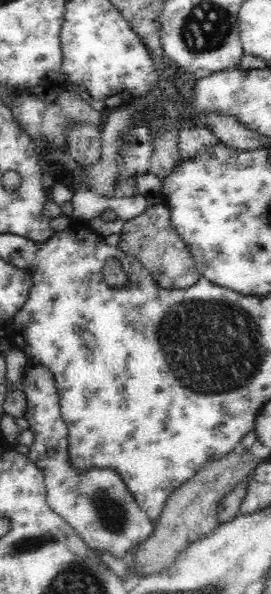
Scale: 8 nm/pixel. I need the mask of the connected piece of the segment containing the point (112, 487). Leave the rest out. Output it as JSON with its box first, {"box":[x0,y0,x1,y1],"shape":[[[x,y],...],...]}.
{"box":[20,357,155,558],"shape":[[[29,357],[27,364],[23,368],[24,375],[20,380],[22,391],[27,401],[24,418],[29,422],[29,430],[33,432],[33,444],[29,448],[29,459],[35,463],[35,466],[42,468],[43,475],[46,476],[47,500],[59,516],[63,517],[69,525],[77,532],[83,542],[92,549],[105,551],[108,550],[117,558],[133,556],[133,552],[139,548],[147,538],[154,534],[155,521],[152,521],[147,513],[143,512],[137,505],[135,498],[128,493],[127,486],[121,481],[119,474],[111,469],[93,469],[86,475],[75,471],[68,464],[67,446],[68,446],[68,428],[67,423],[61,414],[59,397],[56,396],[56,384],[53,374],[50,373],[47,366],[34,361]]]}

